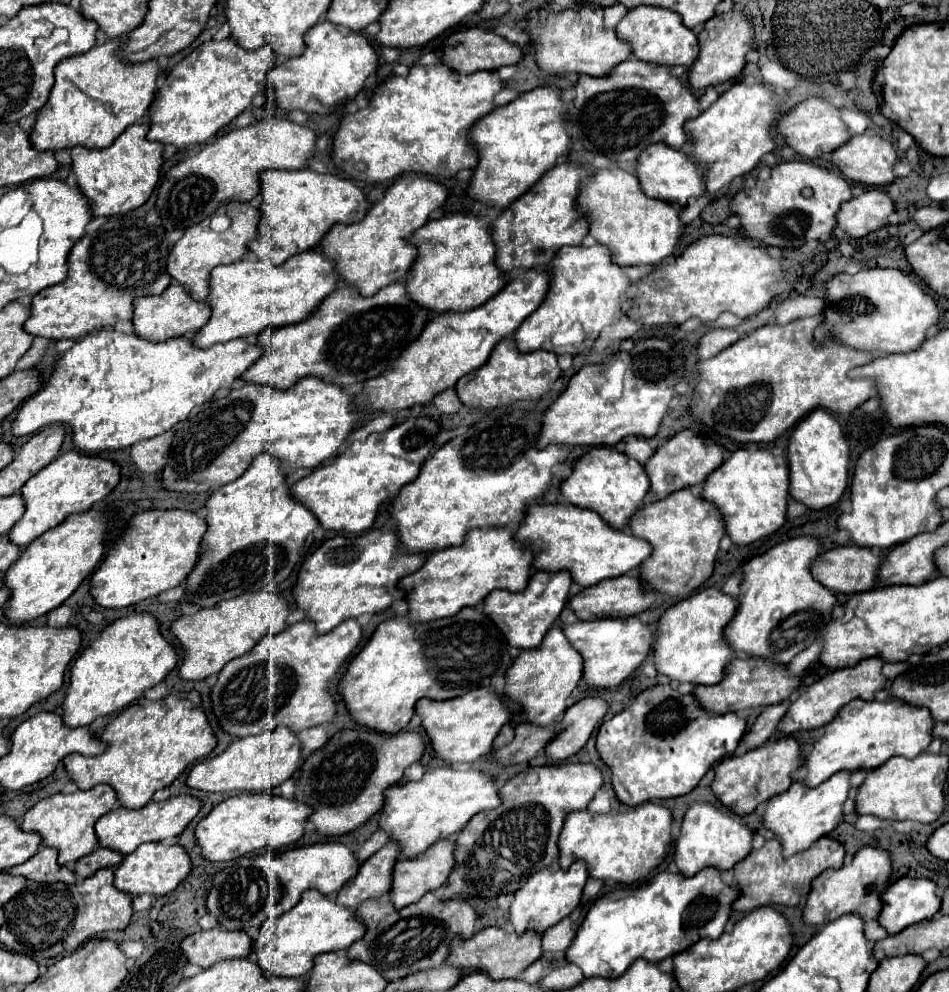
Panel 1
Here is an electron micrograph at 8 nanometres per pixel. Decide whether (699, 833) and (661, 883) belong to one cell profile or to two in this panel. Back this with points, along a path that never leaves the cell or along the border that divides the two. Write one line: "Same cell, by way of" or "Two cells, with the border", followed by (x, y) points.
Two cells, with the border (679, 871), (682, 874), (684, 874), (684, 876), (693, 876), (694, 874), (700, 872), (700, 870), (703, 870), (708, 866), (713, 866), (723, 871)

